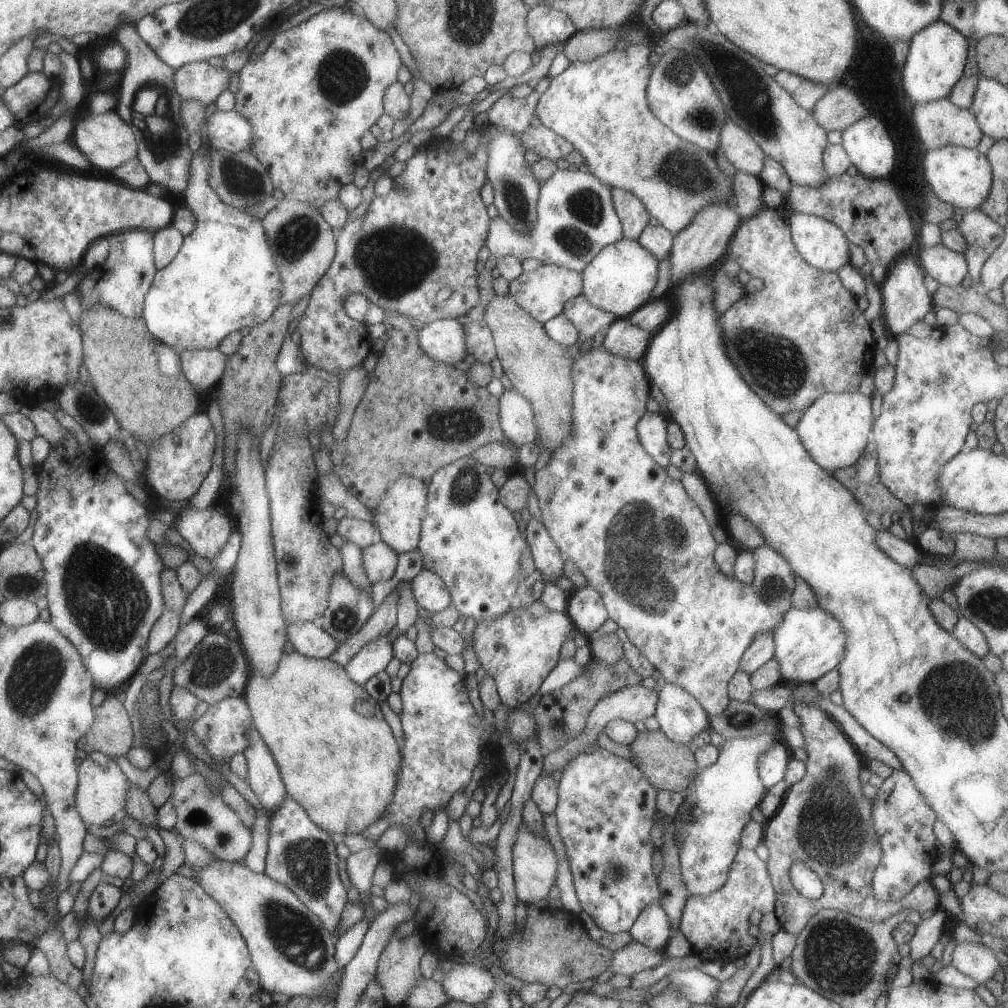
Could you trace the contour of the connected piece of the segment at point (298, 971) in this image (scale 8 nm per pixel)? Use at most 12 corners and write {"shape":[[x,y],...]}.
{"shape":[[216,858],[195,882],[262,991],[336,996],[335,936],[284,884]]}

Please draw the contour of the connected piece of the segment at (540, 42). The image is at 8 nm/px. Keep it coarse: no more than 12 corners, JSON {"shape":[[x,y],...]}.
{"shape":[[545,5],[527,11],[537,51],[577,31],[567,14]]}

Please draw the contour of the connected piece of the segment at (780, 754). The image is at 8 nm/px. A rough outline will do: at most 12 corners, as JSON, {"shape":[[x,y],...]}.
{"shape":[[775,741],[757,756],[765,789],[782,780],[790,754]]}

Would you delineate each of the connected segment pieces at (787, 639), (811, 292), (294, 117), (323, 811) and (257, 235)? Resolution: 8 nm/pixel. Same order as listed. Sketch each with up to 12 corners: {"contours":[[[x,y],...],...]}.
{"contours":[[[790,607],[772,632],[783,682],[813,684],[843,658],[821,608]],[[765,206],[726,253],[763,288],[719,315],[777,416],[856,393],[875,339]],[[349,7],[272,34],[239,73],[249,151],[318,209],[402,65]],[[329,658],[243,699],[287,796],[330,835],[391,802],[401,754]],[[213,148],[189,162],[196,218],[155,272],[151,336],[213,349],[279,306],[261,218],[207,184]]]}

